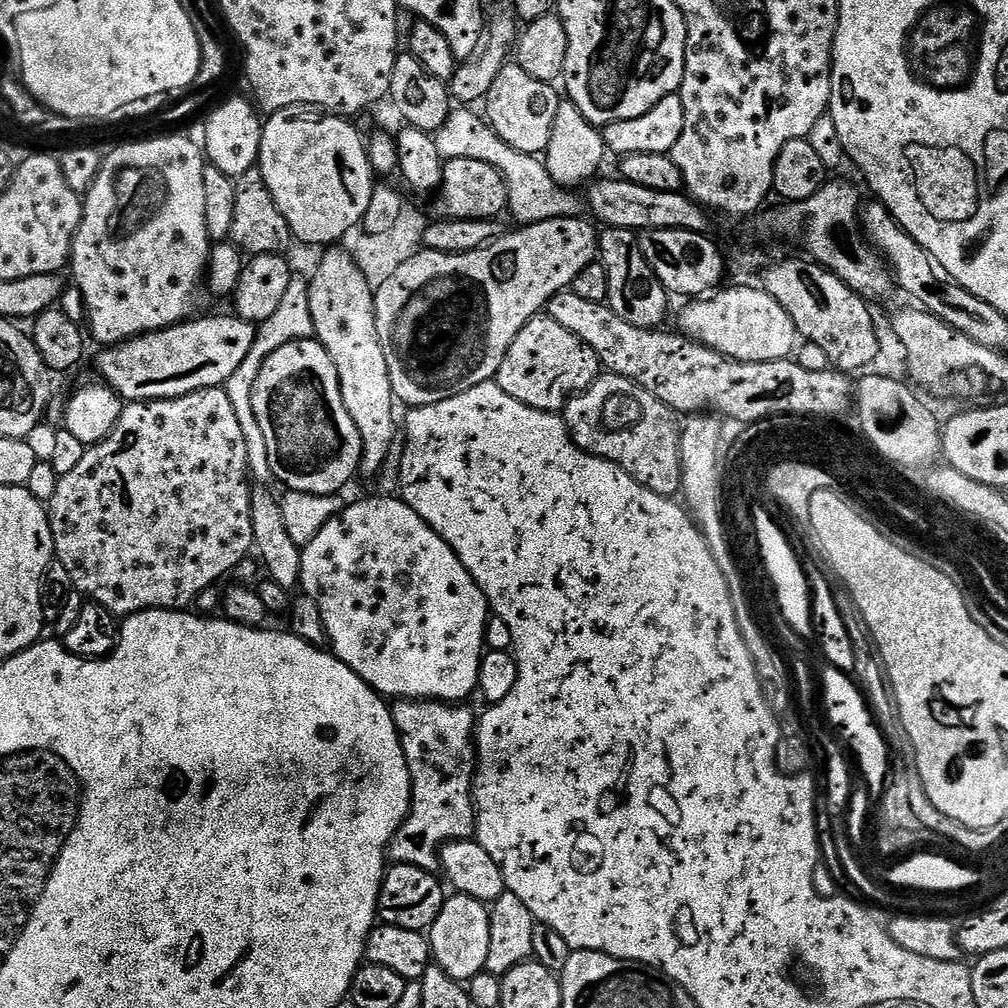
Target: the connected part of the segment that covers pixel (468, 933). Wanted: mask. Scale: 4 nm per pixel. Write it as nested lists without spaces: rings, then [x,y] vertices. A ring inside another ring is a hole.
[[[453,893],[445,899],[442,912],[429,928],[428,937],[435,965],[450,978],[467,983],[486,970],[490,948],[489,909],[469,894]]]

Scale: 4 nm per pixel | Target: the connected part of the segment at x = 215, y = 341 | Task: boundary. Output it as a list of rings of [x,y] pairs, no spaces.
[[[235,314],[229,316],[204,316],[201,320],[189,318],[183,324],[175,324],[157,332],[136,336],[122,344],[114,344],[103,349],[100,356],[99,379],[113,388],[121,400],[169,400],[197,392],[203,388],[218,388],[227,385],[227,380],[244,364],[244,359],[256,344],[257,325],[249,320],[241,320]]]

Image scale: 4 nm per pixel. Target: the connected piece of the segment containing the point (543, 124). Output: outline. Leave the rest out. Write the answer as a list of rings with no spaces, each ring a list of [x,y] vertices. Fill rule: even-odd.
[[[509,62],[502,70],[498,70],[498,78],[494,78],[490,90],[484,95],[482,115],[494,134],[498,134],[502,142],[506,142],[506,146],[522,150],[522,154],[540,156],[547,150],[555,114],[562,101],[561,93],[556,93],[554,89],[552,84],[530,78],[530,74],[522,70],[522,66]]]

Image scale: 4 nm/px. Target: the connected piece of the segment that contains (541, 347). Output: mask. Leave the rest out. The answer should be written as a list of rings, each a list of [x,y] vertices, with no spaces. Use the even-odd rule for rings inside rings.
[[[537,314],[530,317],[526,326],[522,326],[510,350],[506,350],[506,358],[502,358],[502,366],[497,370],[494,379],[503,392],[510,394],[510,398],[518,398],[518,402],[534,410],[559,413],[573,396],[577,396],[579,392],[585,392],[595,382],[596,377],[601,375],[601,372],[600,360],[594,354],[594,350],[590,350],[590,346],[574,338],[570,330],[558,326],[554,318],[550,318],[547,314]]]

